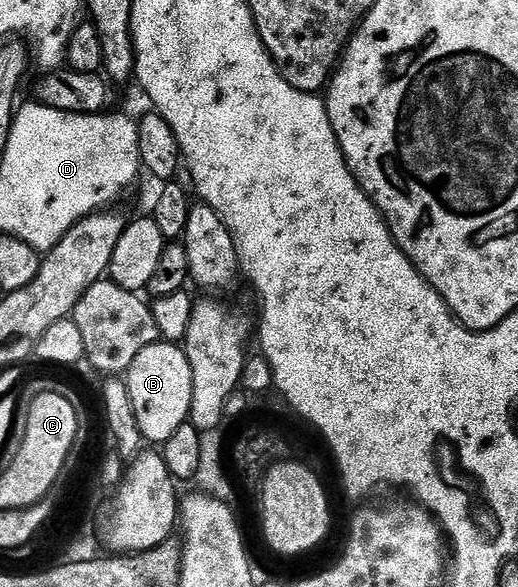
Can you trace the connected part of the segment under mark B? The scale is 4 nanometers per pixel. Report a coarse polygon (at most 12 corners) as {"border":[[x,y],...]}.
{"border":[[159,341],[125,368],[136,431],[166,443],[188,422],[186,352]]}

